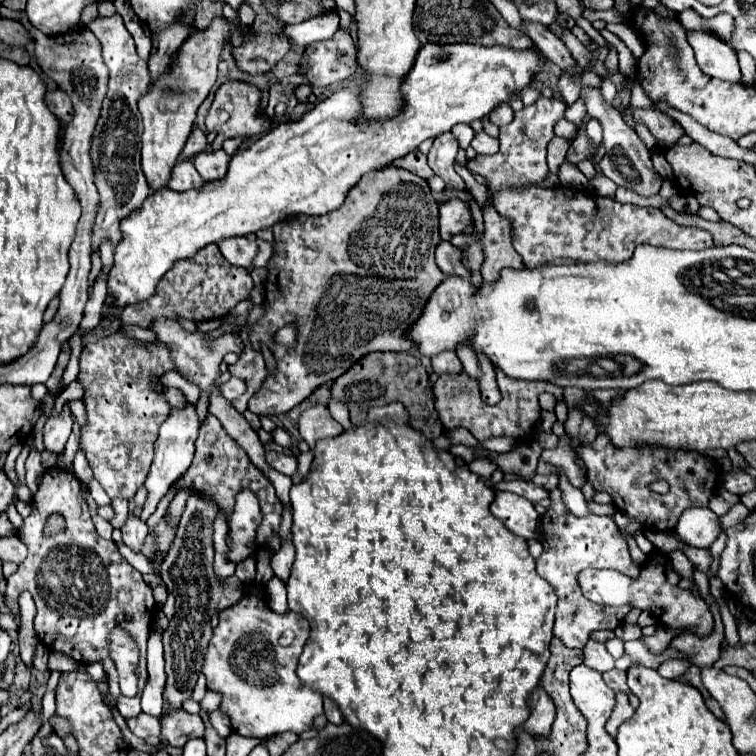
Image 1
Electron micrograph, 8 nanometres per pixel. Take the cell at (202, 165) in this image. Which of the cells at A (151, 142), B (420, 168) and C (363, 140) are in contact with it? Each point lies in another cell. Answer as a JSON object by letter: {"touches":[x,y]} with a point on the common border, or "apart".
{"A":"apart","B":"apart","C":{"touches":[222,176]}}

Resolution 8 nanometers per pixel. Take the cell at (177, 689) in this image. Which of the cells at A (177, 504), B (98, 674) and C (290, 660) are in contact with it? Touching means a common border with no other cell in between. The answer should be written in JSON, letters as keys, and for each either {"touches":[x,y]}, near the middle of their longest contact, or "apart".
{"A":{"touches":[182,512]},"B":"apart","C":{"touches":[206,650]}}

